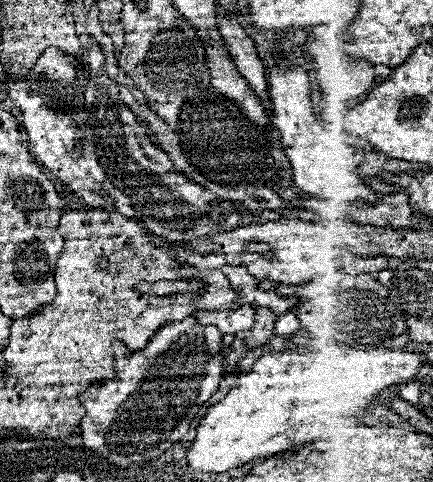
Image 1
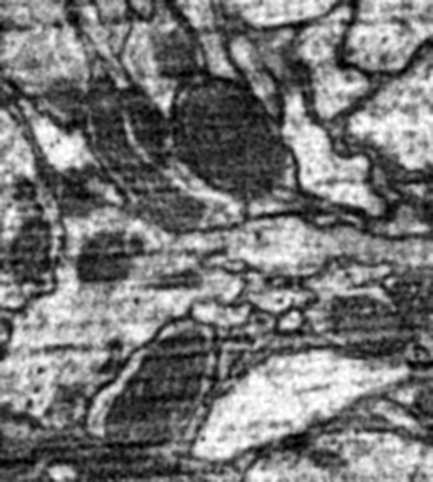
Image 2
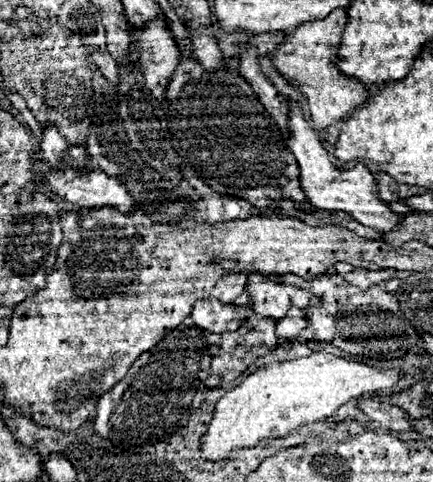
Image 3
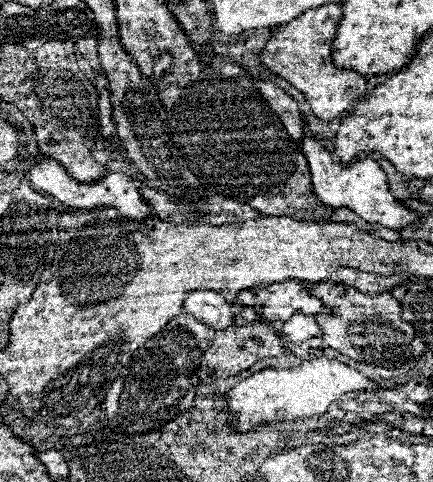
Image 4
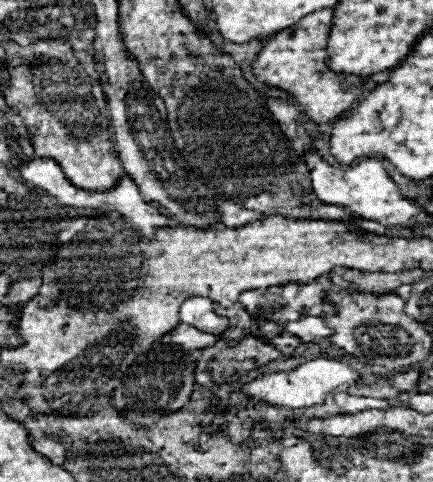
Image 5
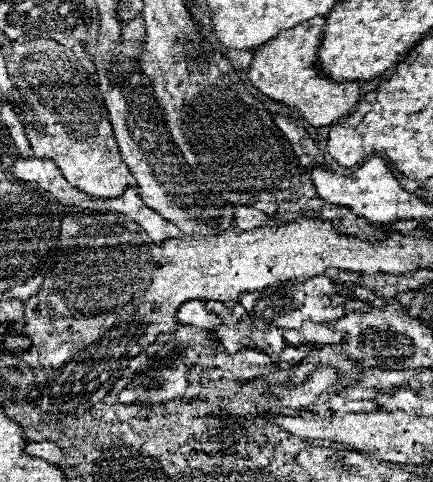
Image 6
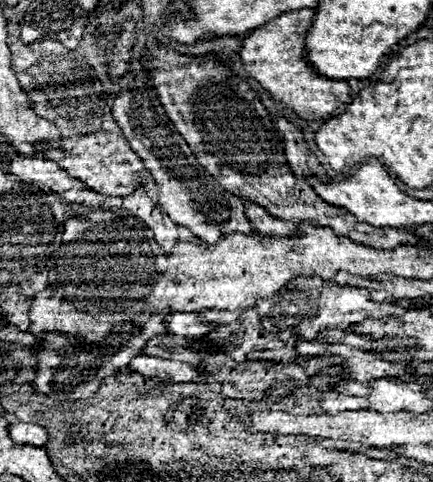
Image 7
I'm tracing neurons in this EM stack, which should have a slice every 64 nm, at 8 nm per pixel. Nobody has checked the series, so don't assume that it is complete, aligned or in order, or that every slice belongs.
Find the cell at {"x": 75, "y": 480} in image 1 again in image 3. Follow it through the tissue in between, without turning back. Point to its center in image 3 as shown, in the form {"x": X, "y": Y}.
{"x": 60, "y": 469}

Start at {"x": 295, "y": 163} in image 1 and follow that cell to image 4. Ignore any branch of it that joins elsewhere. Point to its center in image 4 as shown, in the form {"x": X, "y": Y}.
{"x": 364, "y": 190}

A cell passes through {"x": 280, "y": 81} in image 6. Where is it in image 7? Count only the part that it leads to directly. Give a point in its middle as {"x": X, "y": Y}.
{"x": 276, "y": 55}

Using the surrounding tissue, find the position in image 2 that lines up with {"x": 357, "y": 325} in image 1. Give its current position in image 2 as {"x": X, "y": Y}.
{"x": 358, "y": 330}

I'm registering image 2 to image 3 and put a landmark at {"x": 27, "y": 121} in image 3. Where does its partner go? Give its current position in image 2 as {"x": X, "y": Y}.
{"x": 24, "y": 121}

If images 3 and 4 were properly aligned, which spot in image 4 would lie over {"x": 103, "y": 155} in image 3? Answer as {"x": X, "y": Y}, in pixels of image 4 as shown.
{"x": 102, "y": 156}

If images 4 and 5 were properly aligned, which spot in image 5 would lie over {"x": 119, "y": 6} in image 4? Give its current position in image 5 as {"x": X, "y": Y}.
{"x": 123, "y": 3}

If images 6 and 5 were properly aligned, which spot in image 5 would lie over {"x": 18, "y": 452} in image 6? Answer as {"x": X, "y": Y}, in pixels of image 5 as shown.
{"x": 15, "y": 445}

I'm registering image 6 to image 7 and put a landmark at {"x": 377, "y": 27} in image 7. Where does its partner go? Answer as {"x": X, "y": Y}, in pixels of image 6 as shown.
{"x": 385, "y": 27}

